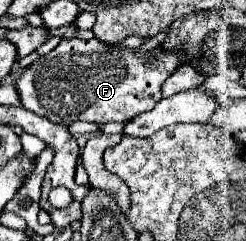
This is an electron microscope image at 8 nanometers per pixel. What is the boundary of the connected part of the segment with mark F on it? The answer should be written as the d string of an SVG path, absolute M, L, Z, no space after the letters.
M95 37L89 41L63 39L53 51L27 67L17 79L21 105L31 113L61 125L83 121L83 117L93 117L91 123L127 123L155 107L161 99L163 81L185 63L185 55L181 51L163 47L159 47L159 51L161 55L151 61L149 57L155 55L157 49L137 55L137 49L107 45Z

